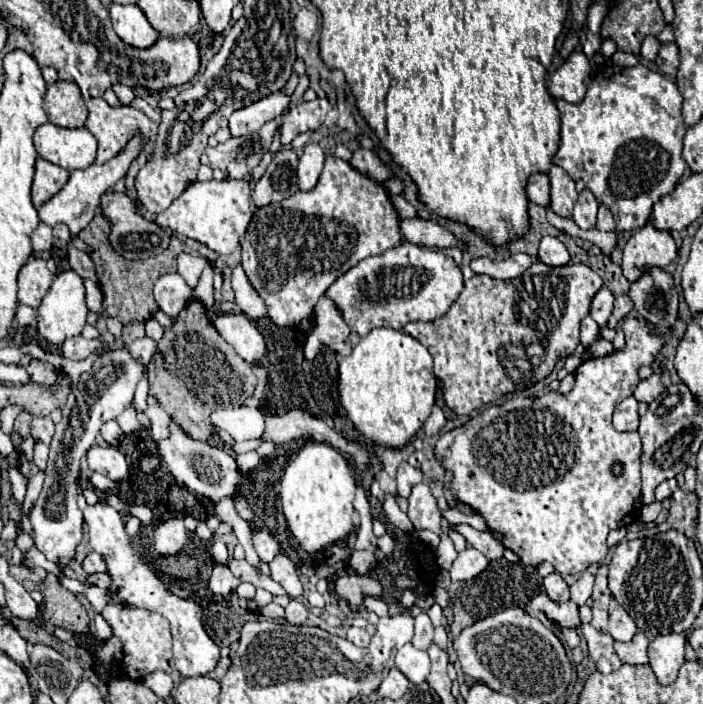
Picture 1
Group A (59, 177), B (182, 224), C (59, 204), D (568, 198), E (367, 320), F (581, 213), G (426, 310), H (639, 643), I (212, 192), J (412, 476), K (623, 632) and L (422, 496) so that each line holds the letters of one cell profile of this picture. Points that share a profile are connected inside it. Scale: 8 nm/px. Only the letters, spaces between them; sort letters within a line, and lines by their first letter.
A
B I
C
D
E G
F
H
J
K
L

